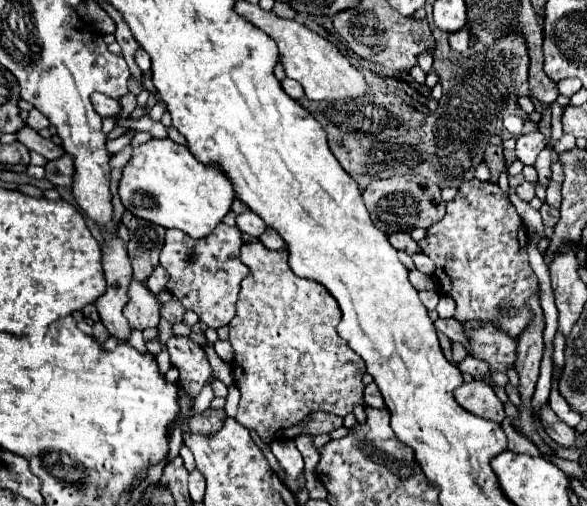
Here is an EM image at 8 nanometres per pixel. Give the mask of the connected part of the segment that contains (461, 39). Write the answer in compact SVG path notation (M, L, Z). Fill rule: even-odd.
M460 29L458 33L448 35L448 43L450 43L450 47L452 47L454 51L458 51L458 53L462 53L462 51L468 49L468 41L470 41L468 29Z

